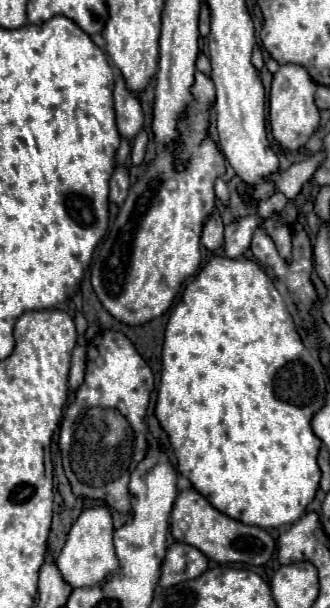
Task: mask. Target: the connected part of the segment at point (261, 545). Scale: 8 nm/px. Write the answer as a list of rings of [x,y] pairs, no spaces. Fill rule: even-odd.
[[[194,487],[180,491],[172,509],[172,517],[170,517],[170,531],[176,541],[188,543],[200,549],[206,557],[210,557],[216,563],[264,565],[274,553],[274,539],[264,529],[244,525],[242,521],[236,521],[220,513]]]

